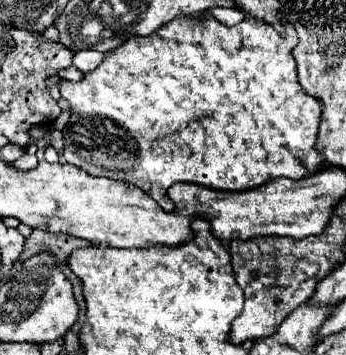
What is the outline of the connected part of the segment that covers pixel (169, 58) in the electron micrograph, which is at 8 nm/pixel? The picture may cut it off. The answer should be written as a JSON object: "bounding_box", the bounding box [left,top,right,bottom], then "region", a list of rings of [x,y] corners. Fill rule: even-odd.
{"bounding_box":[60,16,324,212],"region":[[[180,16],[180,20],[174,20],[172,24],[166,24],[164,28],[156,30],[152,36],[134,36],[126,40],[122,46],[118,46],[112,56],[108,56],[96,70],[88,72],[80,82],[60,82],[62,98],[70,102],[70,122],[64,128],[64,160],[70,164],[76,164],[84,168],[92,176],[104,176],[118,182],[132,184],[140,190],[144,190],[150,198],[158,202],[166,212],[174,210],[174,202],[166,196],[166,190],[174,182],[190,182],[198,186],[206,186],[212,190],[228,190],[228,192],[242,192],[252,190],[258,186],[264,186],[272,182],[274,178],[292,178],[302,180],[324,164],[324,156],[314,148],[316,136],[318,136],[318,124],[320,124],[320,112],[322,104],[318,98],[308,96],[300,82],[296,72],[296,62],[292,56],[292,48],[296,46],[296,32],[290,24],[284,24],[286,36],[280,36],[270,24],[264,24],[264,36],[242,36],[238,26],[224,26],[216,22],[212,16],[206,16],[202,22],[198,22],[198,16]]]}

